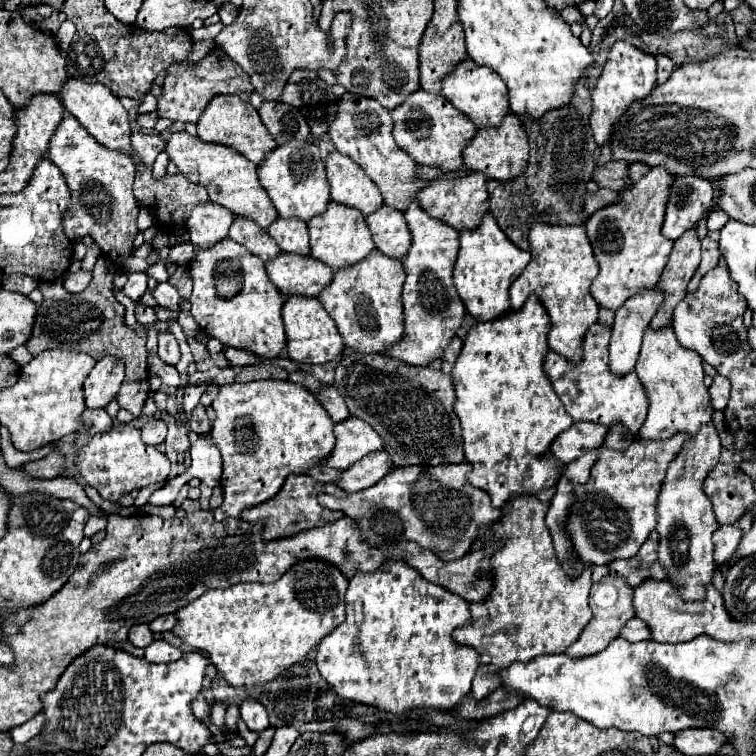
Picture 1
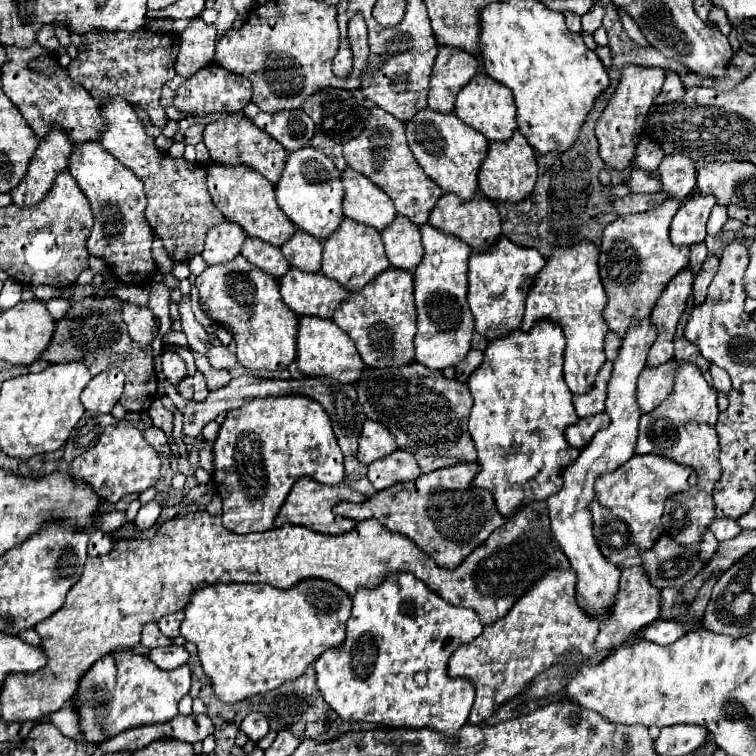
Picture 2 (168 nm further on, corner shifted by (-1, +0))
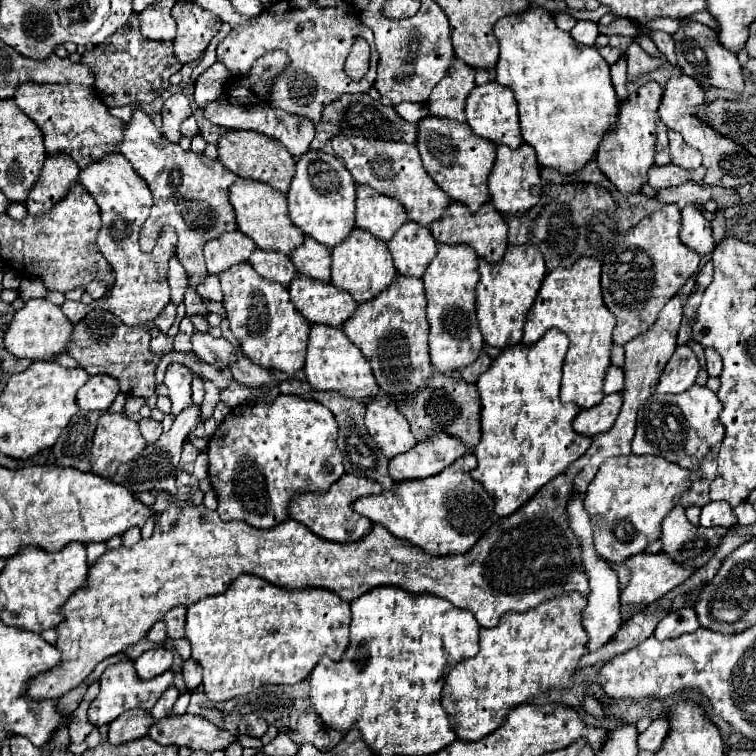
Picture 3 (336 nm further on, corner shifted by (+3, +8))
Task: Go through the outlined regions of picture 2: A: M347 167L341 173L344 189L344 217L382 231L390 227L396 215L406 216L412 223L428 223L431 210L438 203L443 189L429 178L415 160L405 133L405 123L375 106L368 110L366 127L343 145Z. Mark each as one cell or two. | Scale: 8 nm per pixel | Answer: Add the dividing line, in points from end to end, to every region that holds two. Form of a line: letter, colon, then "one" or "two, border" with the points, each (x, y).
A: two, border (347, 166), (362, 172), (375, 183), (388, 196), (397, 214)

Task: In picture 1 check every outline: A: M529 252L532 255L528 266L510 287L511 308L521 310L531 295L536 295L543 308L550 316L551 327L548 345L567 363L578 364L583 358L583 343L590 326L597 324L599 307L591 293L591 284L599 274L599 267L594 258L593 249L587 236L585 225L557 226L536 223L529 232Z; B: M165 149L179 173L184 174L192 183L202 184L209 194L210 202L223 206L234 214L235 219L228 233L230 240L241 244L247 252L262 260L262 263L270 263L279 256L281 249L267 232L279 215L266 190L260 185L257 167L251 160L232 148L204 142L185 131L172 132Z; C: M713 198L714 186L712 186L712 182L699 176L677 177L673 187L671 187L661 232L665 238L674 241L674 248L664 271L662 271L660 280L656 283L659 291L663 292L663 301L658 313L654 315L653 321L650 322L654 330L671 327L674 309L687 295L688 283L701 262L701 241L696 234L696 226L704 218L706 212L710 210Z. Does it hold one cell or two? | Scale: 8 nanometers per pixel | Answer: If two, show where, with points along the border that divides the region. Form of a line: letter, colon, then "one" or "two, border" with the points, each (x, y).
A: one
B: two, border (235, 217), (246, 217), (266, 231)
C: two, border (695, 228), (690, 228), (674, 241)

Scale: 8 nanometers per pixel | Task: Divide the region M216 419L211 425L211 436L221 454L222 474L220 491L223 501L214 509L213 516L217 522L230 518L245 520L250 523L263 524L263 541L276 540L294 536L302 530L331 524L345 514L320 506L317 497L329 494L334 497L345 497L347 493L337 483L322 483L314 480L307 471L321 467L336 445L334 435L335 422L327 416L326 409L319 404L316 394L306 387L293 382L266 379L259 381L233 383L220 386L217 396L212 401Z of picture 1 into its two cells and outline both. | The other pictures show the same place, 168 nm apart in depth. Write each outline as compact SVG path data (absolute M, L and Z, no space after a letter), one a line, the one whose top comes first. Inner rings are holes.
M266 379L221 385L211 407L215 410L216 419L211 425L209 436L221 454L222 474L219 486L224 497L222 504L213 511L217 522L230 518L241 519L245 510L271 500L280 492L289 474L307 473L311 468L321 467L336 445L333 431L335 422L327 416L326 409L319 404L316 394L293 382Z
M308 473L289 474L280 492L266 503L245 510L241 515L241 520L250 523L263 524L263 541L276 540L287 536L294 536L302 530L309 530L314 527L321 527L331 524L345 514L342 511L333 511L320 506L317 497L321 494L329 494L334 497L345 497L347 493L337 486L337 483L322 483L314 480Z

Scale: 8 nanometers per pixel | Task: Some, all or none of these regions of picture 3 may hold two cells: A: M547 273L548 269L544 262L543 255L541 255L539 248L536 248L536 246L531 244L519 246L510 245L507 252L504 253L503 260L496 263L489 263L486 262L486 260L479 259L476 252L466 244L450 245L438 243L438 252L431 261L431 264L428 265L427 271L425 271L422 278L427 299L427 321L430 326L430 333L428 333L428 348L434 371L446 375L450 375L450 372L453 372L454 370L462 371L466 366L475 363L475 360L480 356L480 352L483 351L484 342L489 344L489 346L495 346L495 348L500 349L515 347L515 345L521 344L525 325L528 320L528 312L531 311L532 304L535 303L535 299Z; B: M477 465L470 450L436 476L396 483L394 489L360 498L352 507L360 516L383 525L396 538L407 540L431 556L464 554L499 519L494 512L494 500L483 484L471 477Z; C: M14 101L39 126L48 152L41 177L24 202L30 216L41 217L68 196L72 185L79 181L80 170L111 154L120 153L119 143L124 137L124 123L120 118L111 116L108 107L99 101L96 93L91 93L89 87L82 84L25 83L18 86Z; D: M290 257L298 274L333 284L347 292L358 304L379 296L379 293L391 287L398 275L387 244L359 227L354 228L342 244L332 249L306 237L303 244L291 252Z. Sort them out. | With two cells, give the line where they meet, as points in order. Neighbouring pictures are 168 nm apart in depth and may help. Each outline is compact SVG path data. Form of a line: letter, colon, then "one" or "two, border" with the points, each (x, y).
A: two, border (479, 259), (477, 264), (479, 279), (475, 284), (475, 315), (484, 341)
B: one
C: two, border (48, 155), (66, 153), (80, 169)
D: two, border (331, 249), (330, 266), (330, 282)

